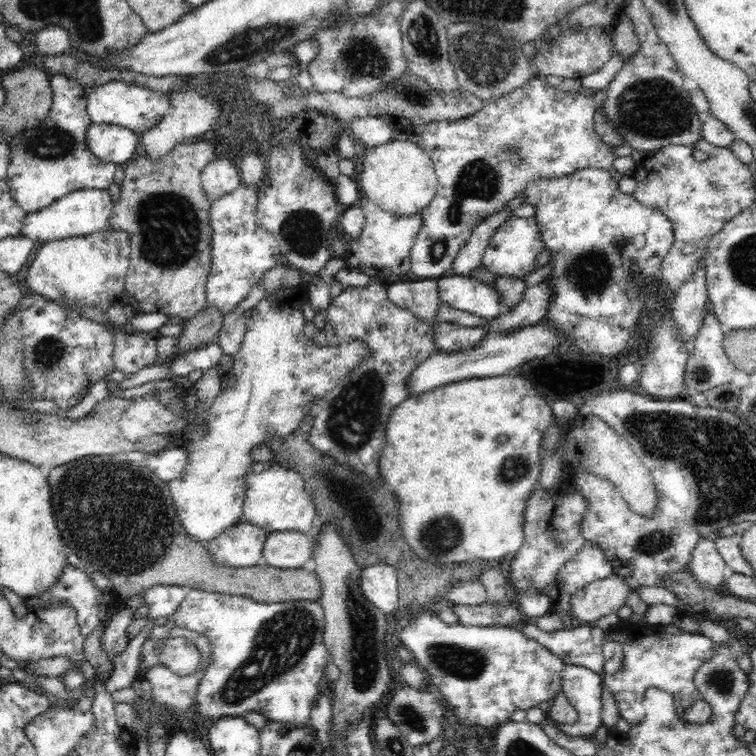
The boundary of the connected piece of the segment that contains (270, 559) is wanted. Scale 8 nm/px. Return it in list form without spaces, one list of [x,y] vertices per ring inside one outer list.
[[[276,531],[268,533],[262,550],[265,564],[279,569],[302,567],[313,558],[313,533]]]

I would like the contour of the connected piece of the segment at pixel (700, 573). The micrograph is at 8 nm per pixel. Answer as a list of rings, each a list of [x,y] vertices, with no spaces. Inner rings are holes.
[[[709,538],[694,546],[689,569],[698,587],[707,592],[723,589],[724,582],[733,573]]]

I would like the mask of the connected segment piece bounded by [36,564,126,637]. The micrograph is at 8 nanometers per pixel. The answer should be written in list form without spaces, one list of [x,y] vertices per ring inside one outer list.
[[[70,564],[60,574],[56,585],[44,595],[39,595],[36,598],[39,600],[39,606],[41,607],[58,606],[58,603],[70,602],[71,606],[77,611],[79,625],[82,627],[82,637],[88,636],[97,627],[100,627],[103,617],[112,616],[126,602],[126,599],[120,598],[114,590],[98,589],[89,577],[88,572]]]

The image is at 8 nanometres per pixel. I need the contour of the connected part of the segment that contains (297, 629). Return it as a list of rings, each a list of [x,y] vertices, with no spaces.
[[[188,589],[187,596],[183,602],[176,609],[174,616],[174,623],[176,628],[190,630],[194,633],[209,638],[211,646],[211,654],[207,657],[207,661],[201,672],[200,680],[198,682],[197,691],[194,694],[193,703],[196,706],[196,714],[198,716],[208,716],[208,718],[222,718],[226,716],[240,715],[246,716],[250,711],[260,711],[268,722],[281,722],[286,724],[298,724],[310,721],[310,713],[312,707],[315,705],[315,700],[319,697],[320,680],[328,664],[332,662],[332,658],[326,643],[323,641],[325,632],[325,613],[324,609],[318,601],[291,601],[291,602],[278,602],[278,603],[262,603],[255,602],[254,600],[238,596],[224,595],[216,591],[204,591]]]

